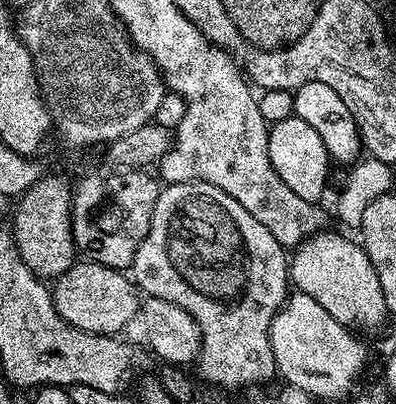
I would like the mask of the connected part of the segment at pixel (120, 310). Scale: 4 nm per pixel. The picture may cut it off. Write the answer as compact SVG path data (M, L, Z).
M88 258L78 259L58 276L51 291L59 318L79 330L100 336L121 334L132 320L134 323L138 319L143 303L136 283L122 269L103 266Z

